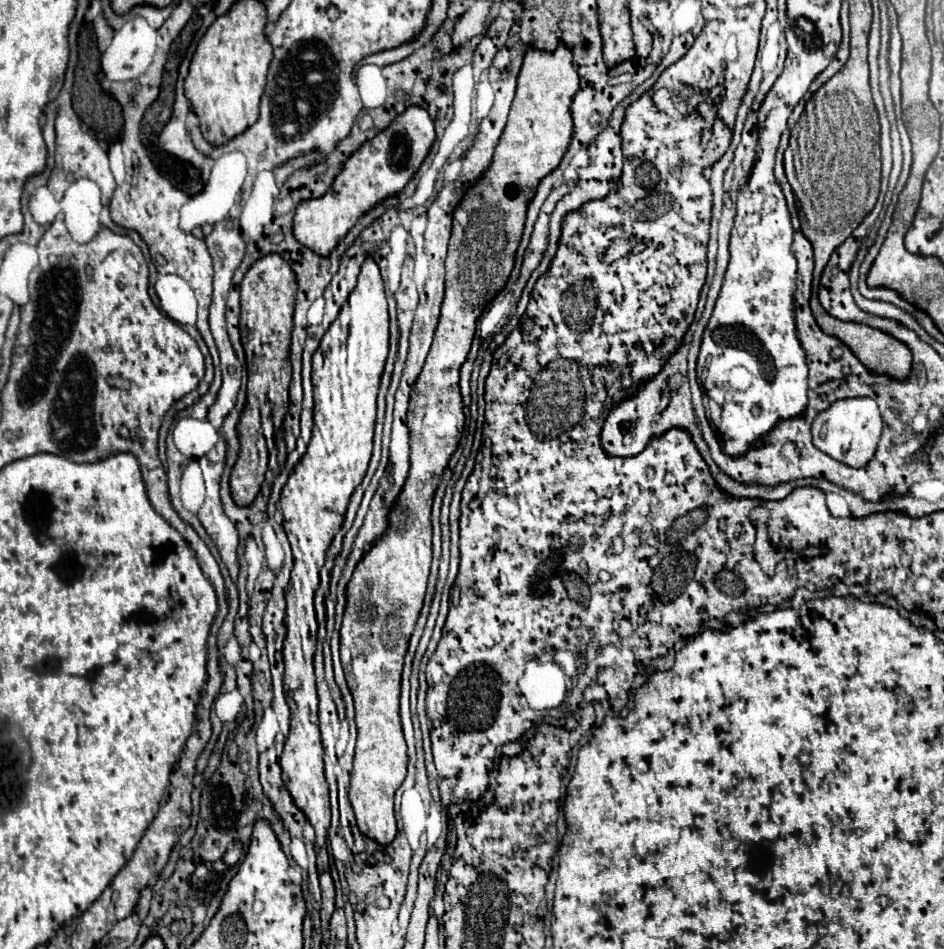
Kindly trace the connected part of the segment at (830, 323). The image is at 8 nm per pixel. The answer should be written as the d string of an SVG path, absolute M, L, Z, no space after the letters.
M812 296L812 314L820 326L820 330L828 336L834 336L838 338L842 344L846 344L854 356L870 370L870 372L876 372L876 374L884 374L884 376L892 376L892 380L904 380L904 376L910 376L910 370L912 370L912 354L908 350L906 344L898 342L896 338L888 336L888 334L882 334L870 326L864 326L864 324L856 324L856 322L838 322L836 318L832 318L818 302L816 302L816 296Z

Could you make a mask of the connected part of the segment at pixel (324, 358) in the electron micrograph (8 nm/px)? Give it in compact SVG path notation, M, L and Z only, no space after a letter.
M366 258L366 262L362 264L362 272L358 276L358 284L356 284L356 290L350 294L346 306L340 310L338 318L334 320L334 324L328 328L328 332L324 334L314 358L312 358L312 384L314 384L314 430L312 430L312 440L310 440L310 446L308 446L308 452L304 454L304 458L300 460L300 464L296 466L296 470L292 472L292 476L288 478L288 484L282 488L282 496L280 496L280 506L282 506L282 512L284 512L284 530L290 538L290 544L292 544L292 534L296 538L296 550L292 546L292 552L294 552L294 568L292 568L292 580L290 580L290 590L288 590L288 596L286 596L286 616L284 619L287 627L287 636L284 640L282 654L284 654L284 694L286 694L286 700L288 700L288 706L290 706L290 736L284 744L284 754L282 754L282 776L284 776L284 782L286 782L286 788L292 796L292 800L296 800L296 808L300 808L304 812L304 816L308 818L308 822L312 824L312 828L316 830L316 848L320 852L326 850L326 836L328 836L328 826L330 826L330 800L328 800L328 782L324 778L324 762L322 762L322 756L324 756L324 748L320 744L320 730L318 730L318 696L316 696L316 678L314 678L314 652L316 652L316 635L317 635L317 620L314 608L314 592L318 590L318 584L320 584L320 570L326 562L326 552L334 540L334 536L340 532L342 524L344 524L344 516L346 516L346 508L348 508L348 502L354 494L354 490L360 486L364 474L366 474L366 468L368 468L368 462L372 458L372 436L374 436L374 422L376 422L376 396L378 396L378 386L380 386L380 376L384 372L384 364L386 364L386 358L388 358L388 306L386 306L386 295L384 294L384 288L382 288L382 278L380 278L380 270L376 266L376 262L372 258Z

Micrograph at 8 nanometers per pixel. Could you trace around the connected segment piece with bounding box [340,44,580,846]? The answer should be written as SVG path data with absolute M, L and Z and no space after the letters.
M558 44L554 52L540 52L528 50L524 56L522 70L518 74L518 88L510 108L508 124L500 136L500 142L494 152L494 160L490 168L482 174L482 178L466 192L458 208L454 210L454 228L446 257L446 296L442 302L440 322L434 334L434 342L422 374L418 376L416 384L412 386L408 407L408 429L410 432L410 469L406 484L396 500L396 506L390 514L390 526L386 534L372 546L372 550L364 556L364 560L356 566L356 572L348 584L348 604L344 612L344 624L340 630L340 654L342 654L342 668L346 674L348 688L354 698L356 706L356 726L358 726L358 742L356 742L356 756L354 756L354 770L352 770L352 784L350 784L350 802L356 812L356 822L362 834L376 840L380 846L388 846L398 830L394 820L394 792L402 786L406 778L406 742L400 726L398 714L398 700L400 700L400 674L404 656L408 650L408 640L414 630L414 624L420 616L426 582L432 564L432 500L438 488L440 476L458 448L462 438L462 430L466 424L464 416L464 402L460 394L460 366L466 362L474 334L476 322L490 304L504 288L514 268L516 250L522 238L526 210L530 200L536 194L536 188L544 176L560 166L564 152L570 148L574 120L570 112L572 96L580 90L578 74L572 66L572 52Z

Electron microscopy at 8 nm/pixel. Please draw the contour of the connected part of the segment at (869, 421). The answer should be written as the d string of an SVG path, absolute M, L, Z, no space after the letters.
M846 398L834 402L826 412L818 414L812 424L814 446L830 458L852 468L864 468L872 460L882 434L882 418L872 398Z

